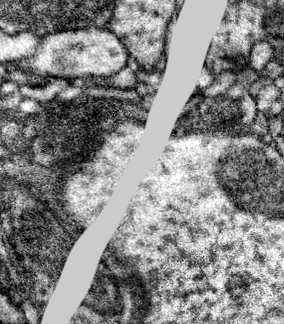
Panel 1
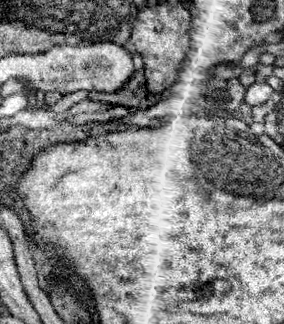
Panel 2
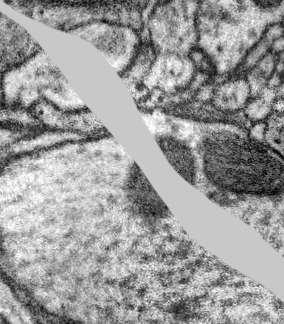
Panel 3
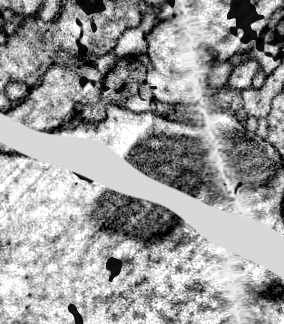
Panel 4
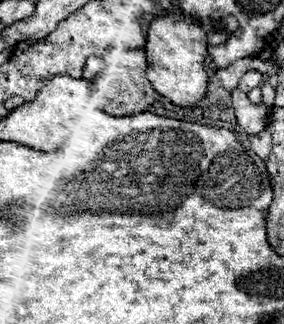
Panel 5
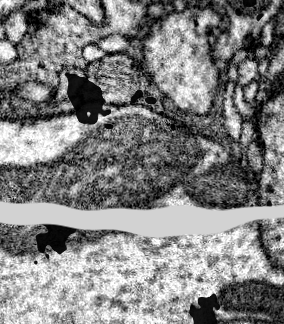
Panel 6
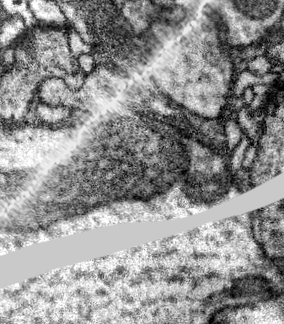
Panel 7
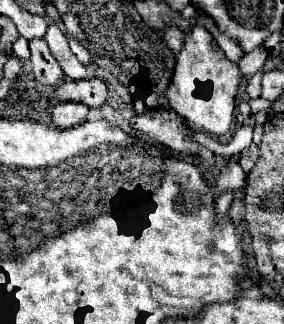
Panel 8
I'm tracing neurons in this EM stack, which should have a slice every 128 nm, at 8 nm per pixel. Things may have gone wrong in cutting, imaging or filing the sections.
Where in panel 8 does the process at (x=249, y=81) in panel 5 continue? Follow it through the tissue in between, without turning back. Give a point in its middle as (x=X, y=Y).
(x=274, y=83)

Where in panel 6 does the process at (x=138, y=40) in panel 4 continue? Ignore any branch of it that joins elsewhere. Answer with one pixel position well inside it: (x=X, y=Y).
(x=114, y=44)

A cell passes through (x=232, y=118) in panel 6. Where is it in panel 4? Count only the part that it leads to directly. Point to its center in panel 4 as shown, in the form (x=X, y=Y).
(x=257, y=104)

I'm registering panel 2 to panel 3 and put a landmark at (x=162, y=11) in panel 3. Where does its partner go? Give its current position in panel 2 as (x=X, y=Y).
(x=152, y=25)

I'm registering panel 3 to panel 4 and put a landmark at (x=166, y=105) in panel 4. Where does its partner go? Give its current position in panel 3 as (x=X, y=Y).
(x=168, y=97)

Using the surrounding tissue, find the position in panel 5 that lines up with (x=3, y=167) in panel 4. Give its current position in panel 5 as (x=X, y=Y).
(x=5, y=156)

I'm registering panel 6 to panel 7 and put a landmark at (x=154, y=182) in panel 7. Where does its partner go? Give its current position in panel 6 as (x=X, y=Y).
(x=147, y=180)

